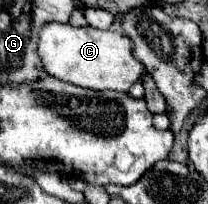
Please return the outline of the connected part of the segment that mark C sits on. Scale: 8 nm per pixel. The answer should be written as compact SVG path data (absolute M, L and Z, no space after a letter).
M47 23L41 27L37 51L49 75L93 91L111 89L127 93L145 73L145 65L133 57L133 43L121 31Z

